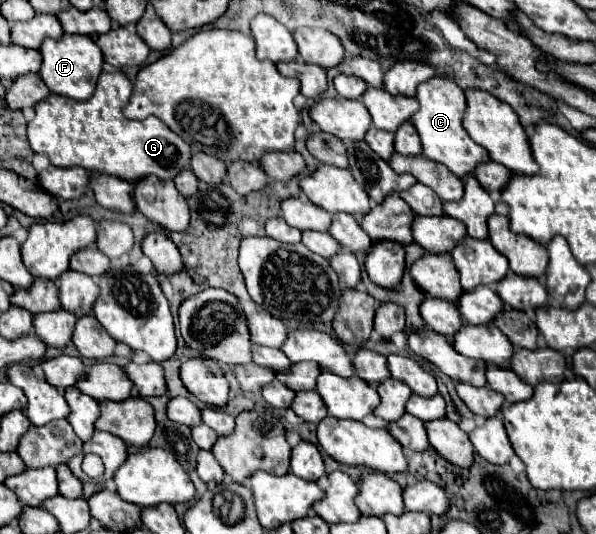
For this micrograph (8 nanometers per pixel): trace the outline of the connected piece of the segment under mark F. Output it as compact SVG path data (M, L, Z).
M63 34L59 40L45 38L43 44L39 46L39 52L43 56L43 64L39 68L39 74L53 94L69 96L73 100L91 98L97 78L101 74L103 58L101 58L101 50L97 50L97 44L89 36Z

